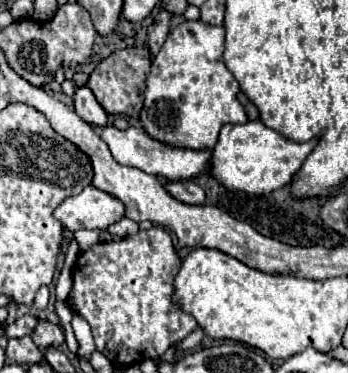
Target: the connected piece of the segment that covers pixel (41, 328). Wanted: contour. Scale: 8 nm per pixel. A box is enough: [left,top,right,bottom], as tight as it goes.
[30,320,64,352]

